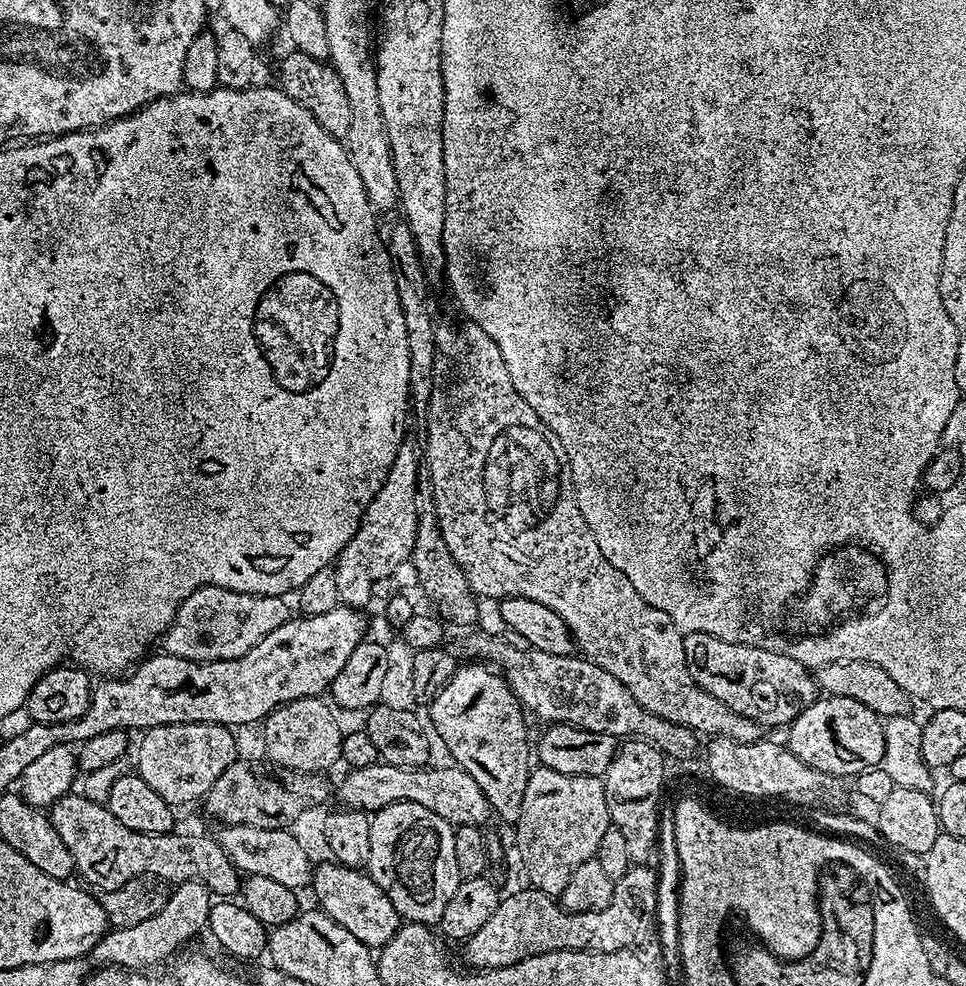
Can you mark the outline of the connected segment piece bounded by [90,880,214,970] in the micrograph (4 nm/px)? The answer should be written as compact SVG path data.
M183 880L167 893L162 910L146 922L129 928L112 928L91 950L90 960L96 966L117 966L129 970L149 970L160 964L175 948L192 940L208 926L208 915L214 903L207 886L197 880Z

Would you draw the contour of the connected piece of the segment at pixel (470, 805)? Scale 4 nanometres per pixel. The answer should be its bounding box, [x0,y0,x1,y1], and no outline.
[334,762,493,826]

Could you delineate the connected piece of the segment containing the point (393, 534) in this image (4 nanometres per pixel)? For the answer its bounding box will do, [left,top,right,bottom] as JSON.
[334,438,422,609]

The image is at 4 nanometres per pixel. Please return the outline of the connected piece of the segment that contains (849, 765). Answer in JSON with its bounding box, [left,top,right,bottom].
[788,695,886,778]

